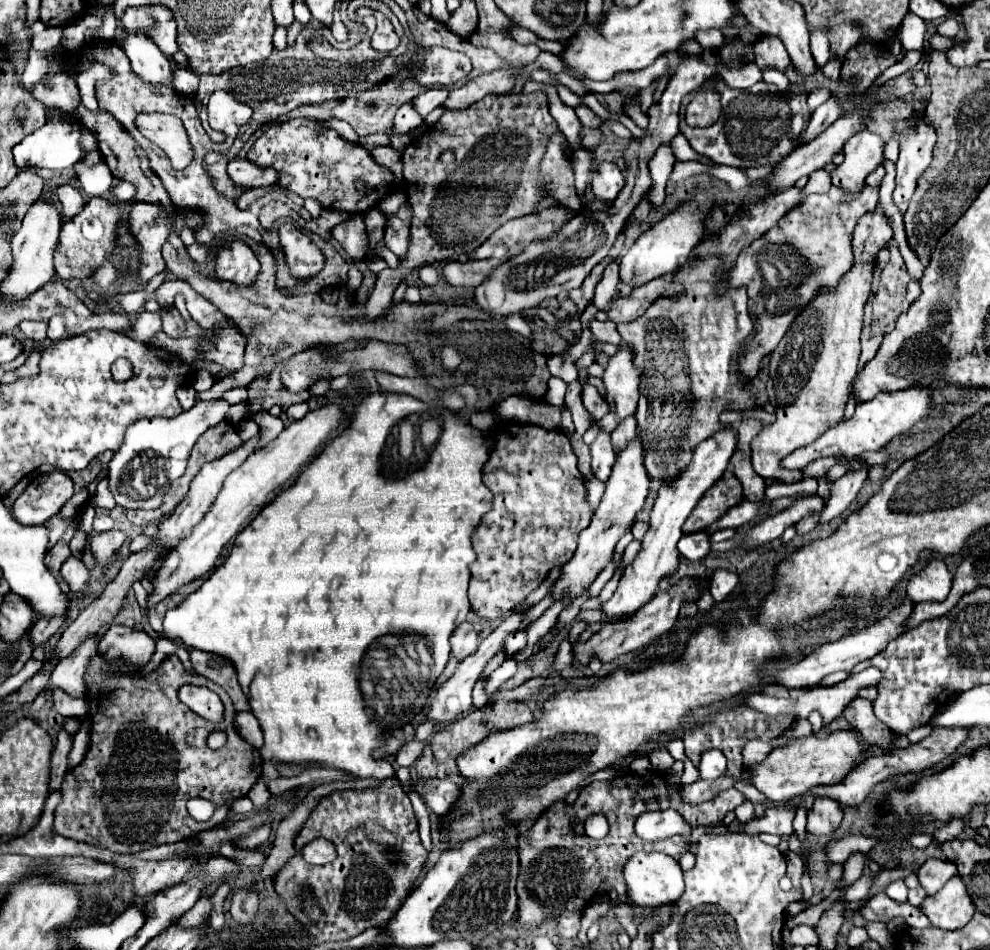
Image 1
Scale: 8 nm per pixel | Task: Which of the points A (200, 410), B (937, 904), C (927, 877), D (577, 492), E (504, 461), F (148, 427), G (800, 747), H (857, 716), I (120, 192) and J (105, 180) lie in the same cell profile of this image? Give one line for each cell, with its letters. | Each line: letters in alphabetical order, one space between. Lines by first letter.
A F
B
C
D E
G
H
I
J

